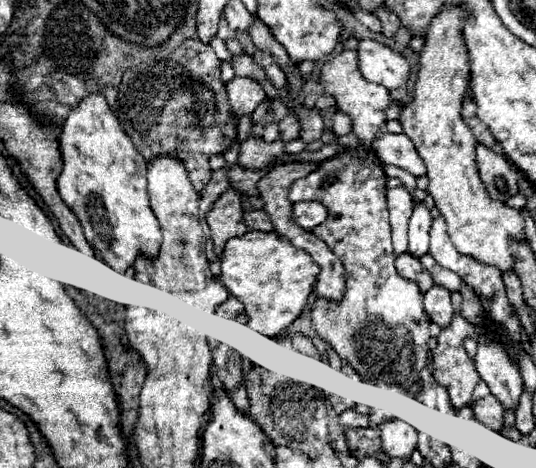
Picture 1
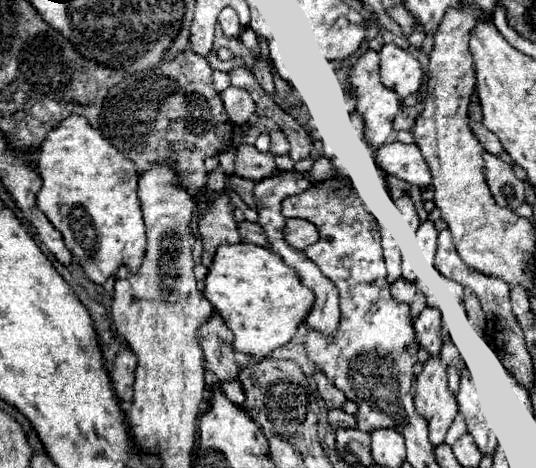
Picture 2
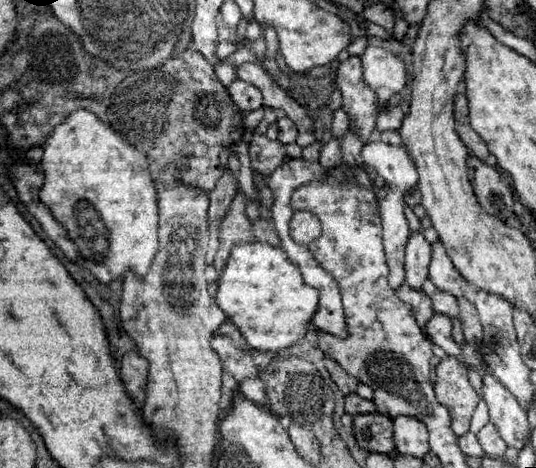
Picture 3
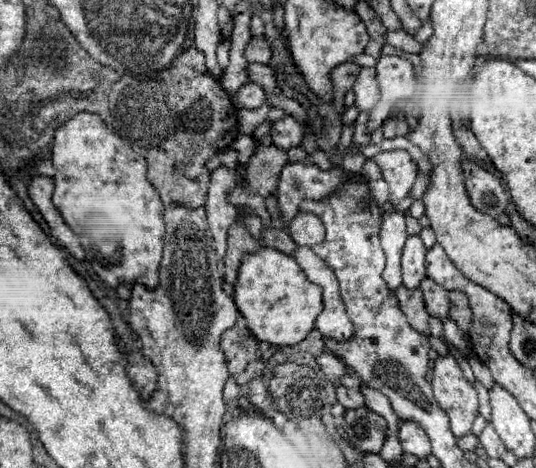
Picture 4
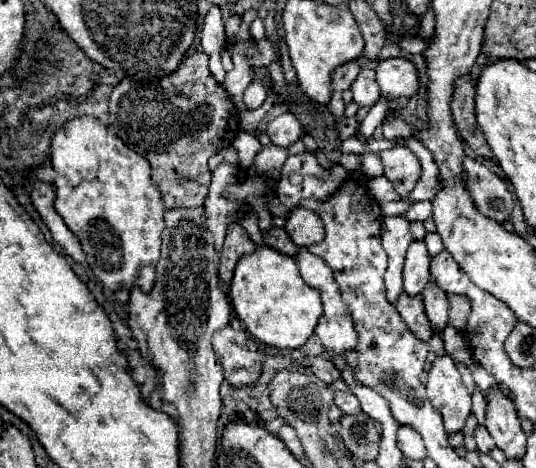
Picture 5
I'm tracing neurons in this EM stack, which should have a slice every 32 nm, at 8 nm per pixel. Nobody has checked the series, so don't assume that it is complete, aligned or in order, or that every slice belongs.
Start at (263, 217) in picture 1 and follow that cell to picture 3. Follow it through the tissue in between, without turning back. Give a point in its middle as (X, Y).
(264, 230)

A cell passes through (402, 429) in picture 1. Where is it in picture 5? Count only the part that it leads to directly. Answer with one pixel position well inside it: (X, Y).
(412, 445)

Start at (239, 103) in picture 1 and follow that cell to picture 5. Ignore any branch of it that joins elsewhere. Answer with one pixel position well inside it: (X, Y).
(255, 96)

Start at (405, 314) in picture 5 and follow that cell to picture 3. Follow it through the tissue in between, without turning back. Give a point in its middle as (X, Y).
(418, 301)

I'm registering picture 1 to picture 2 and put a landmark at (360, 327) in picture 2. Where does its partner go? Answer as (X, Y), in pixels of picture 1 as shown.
(367, 299)

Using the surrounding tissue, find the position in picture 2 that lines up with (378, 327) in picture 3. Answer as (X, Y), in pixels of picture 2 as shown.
(370, 331)

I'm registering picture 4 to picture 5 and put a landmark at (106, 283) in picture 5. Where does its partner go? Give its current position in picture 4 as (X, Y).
(107, 280)

